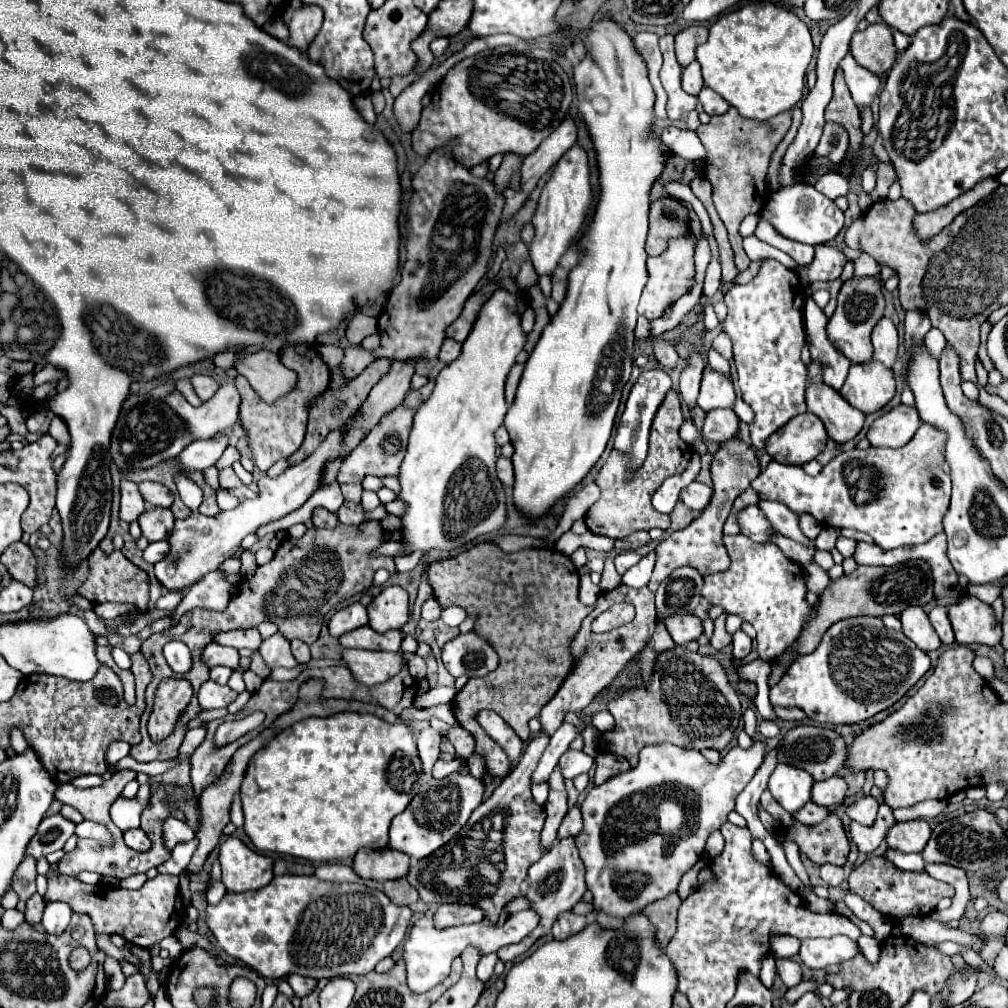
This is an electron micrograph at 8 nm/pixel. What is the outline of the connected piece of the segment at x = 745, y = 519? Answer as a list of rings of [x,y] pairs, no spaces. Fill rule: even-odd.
[[[754,505],[740,511],[740,527],[742,527],[742,533],[756,543],[768,543],[770,537],[776,533],[768,523],[766,515]]]

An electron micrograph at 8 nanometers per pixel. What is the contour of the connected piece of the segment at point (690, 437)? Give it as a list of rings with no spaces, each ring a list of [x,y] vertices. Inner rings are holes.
[[[686,419],[686,421],[684,421],[684,425],[682,425],[682,429],[680,429],[680,437],[682,437],[688,445],[694,445],[694,443],[698,441],[698,429],[694,427],[692,419]]]

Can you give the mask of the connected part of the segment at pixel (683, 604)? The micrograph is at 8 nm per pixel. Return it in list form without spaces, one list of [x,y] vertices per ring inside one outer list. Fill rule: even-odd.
[[[680,567],[668,575],[656,591],[658,619],[664,621],[676,613],[692,613],[700,601],[702,575],[692,567]]]

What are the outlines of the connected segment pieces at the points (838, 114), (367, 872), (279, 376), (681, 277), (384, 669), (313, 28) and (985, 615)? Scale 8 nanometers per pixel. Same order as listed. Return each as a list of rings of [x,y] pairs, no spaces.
[[[840,69],[836,71],[836,77],[834,77],[834,97],[828,103],[826,121],[836,121],[848,129],[850,151],[856,151],[860,147],[862,137],[864,137],[860,131],[860,113],[858,113],[854,99],[850,97],[850,91],[846,89],[846,83],[844,83]]]
[[[360,849],[354,857],[354,871],[362,879],[372,881],[390,881],[406,877],[410,869],[410,857],[396,849]]]
[[[266,349],[238,355],[234,369],[250,381],[252,389],[258,391],[264,401],[276,401],[282,393],[288,393],[296,381],[296,373],[286,369],[280,357]]]
[[[688,231],[682,237],[670,239],[668,247],[662,255],[658,257],[648,257],[648,283],[644,287],[640,305],[638,305],[638,313],[652,319],[658,319],[666,313],[666,309],[670,305],[674,305],[682,295],[690,293],[692,287],[696,285],[696,267],[694,267],[694,249],[696,249],[696,237],[692,231]]]
[[[344,649],[344,661],[354,673],[354,679],[368,687],[386,683],[388,679],[398,675],[406,663],[402,653],[358,651],[358,649]]]
[[[304,5],[300,9],[286,7],[282,13],[282,21],[286,23],[290,35],[288,35],[288,45],[296,47],[302,55],[306,55],[308,45],[314,41],[316,33],[322,27],[322,9],[314,5]]]
[[[964,597],[950,609],[950,621],[954,623],[956,643],[984,643],[998,645],[1002,641],[1002,627],[996,621],[994,609],[976,597]]]

